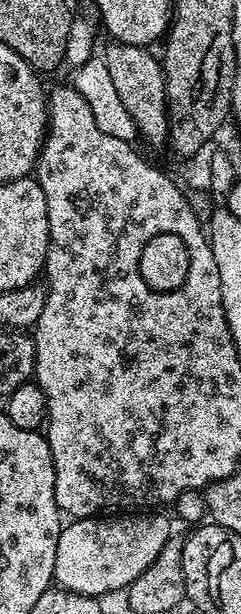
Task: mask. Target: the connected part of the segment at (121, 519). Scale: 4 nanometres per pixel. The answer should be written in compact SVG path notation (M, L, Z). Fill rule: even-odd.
M158 511L145 515L99 515L97 517L79 517L63 524L62 534L56 543L56 567L54 581L59 586L73 593L89 597L105 598L105 593L114 593L129 589L131 583L154 562L156 555L164 551L164 543L172 536L169 516L161 517Z

